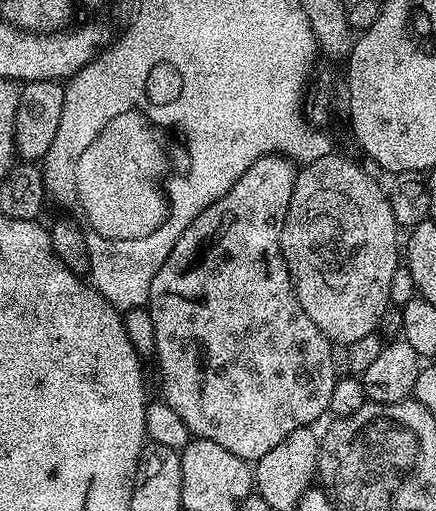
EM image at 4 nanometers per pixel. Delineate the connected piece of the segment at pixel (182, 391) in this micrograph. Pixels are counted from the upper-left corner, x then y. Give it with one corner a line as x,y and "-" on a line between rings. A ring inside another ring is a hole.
279,153
258,159
258,163
251,165
242,175
242,179
238,179
234,187
230,187
230,191
222,195
222,199
206,207
206,211
202,211
202,215
198,215
198,219
194,219
190,227
186,227
186,231
182,231
170,255
164,260
162,267
158,267
154,283
150,283
146,306
146,313
152,316
152,333
156,336
156,357
160,360
160,381
164,384
163,400
167,401
170,407
174,407
174,411
178,411
178,416
186,423
193,438
210,439
218,443
218,447
226,447
226,451
231,451
233,455
238,455
238,459
249,463
260,461
266,451
278,447
278,443
282,443
282,439
286,439
290,431
315,426
315,421
328,413
330,395
338,380
336,365
332,362
333,342
329,341
326,335
322,335
322,331
314,327
314,319
310,319
310,315
302,311
302,303
298,303
296,288
292,286
292,277
288,273
280,246
280,236
284,230
286,211
290,207
290,195
294,195
297,172
297,166

